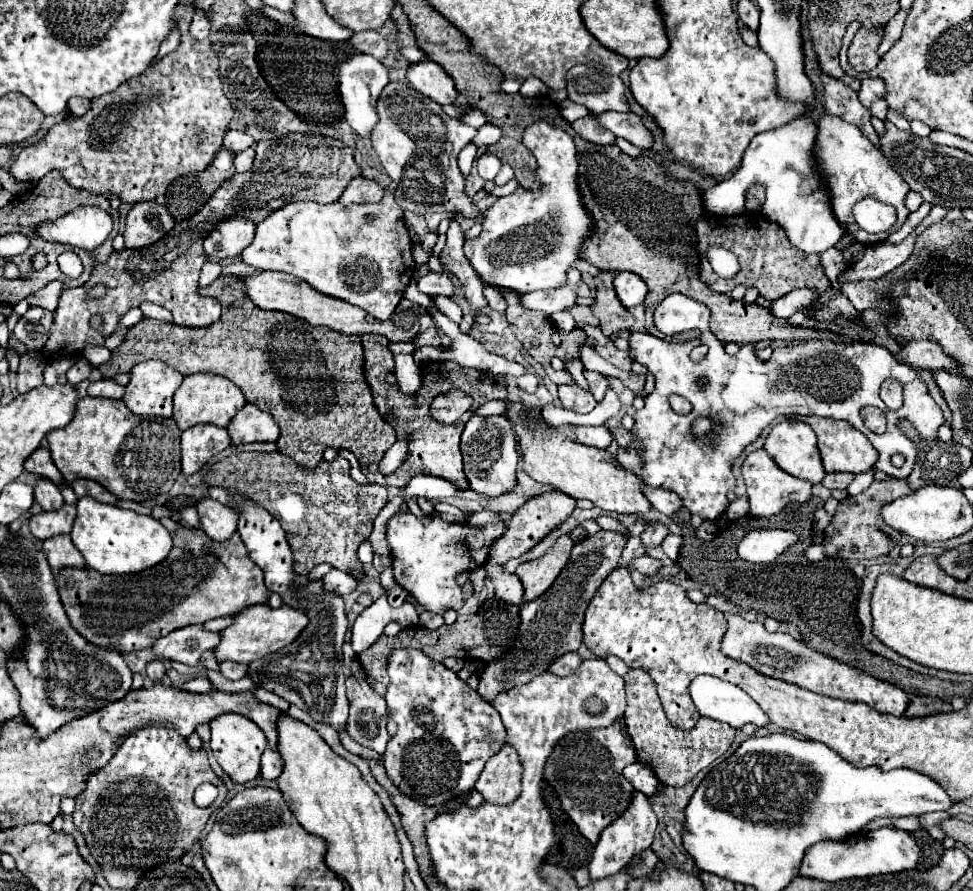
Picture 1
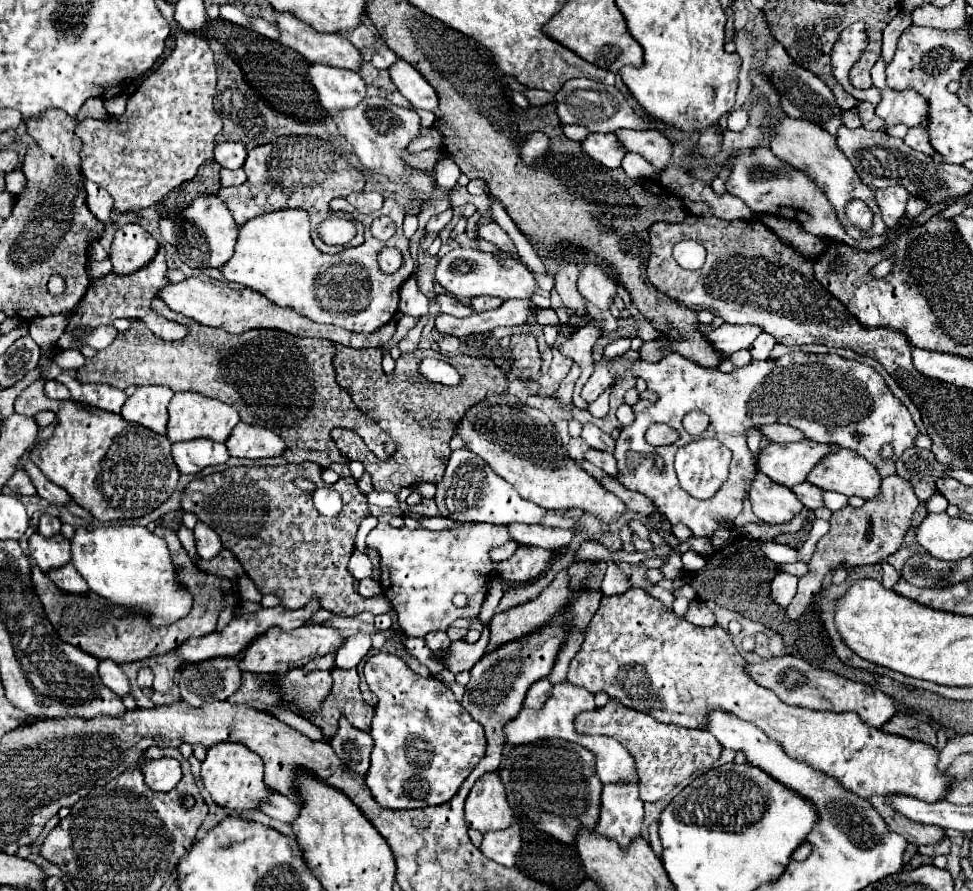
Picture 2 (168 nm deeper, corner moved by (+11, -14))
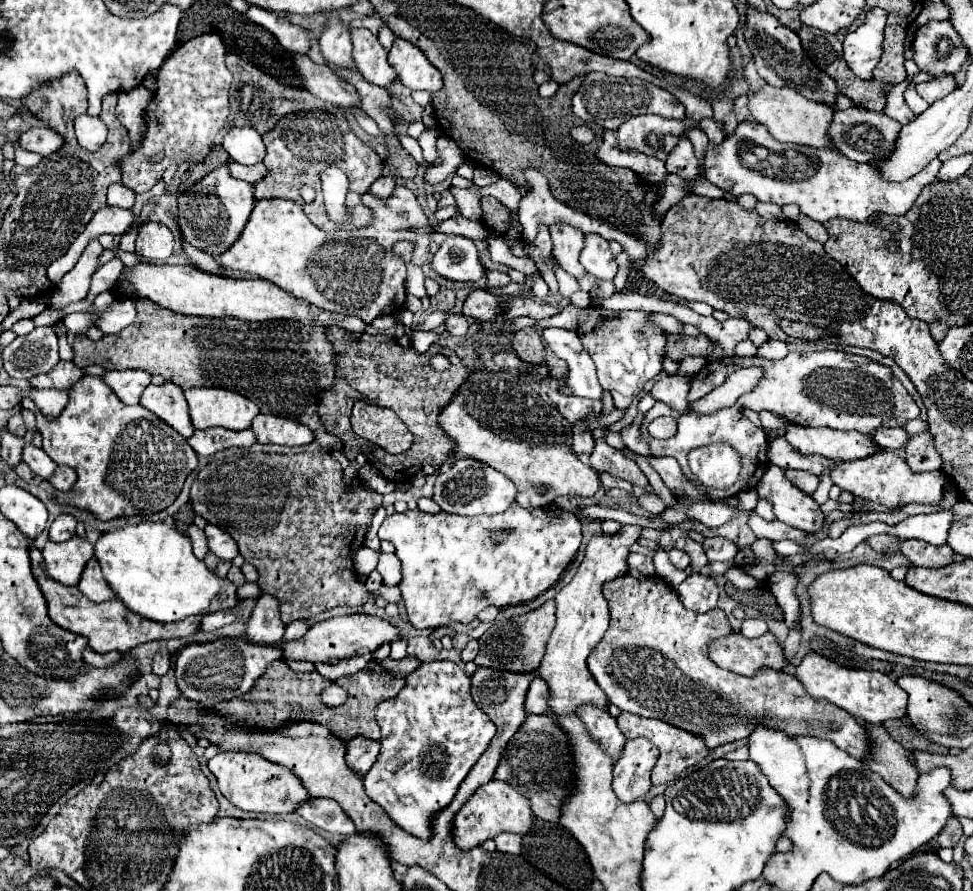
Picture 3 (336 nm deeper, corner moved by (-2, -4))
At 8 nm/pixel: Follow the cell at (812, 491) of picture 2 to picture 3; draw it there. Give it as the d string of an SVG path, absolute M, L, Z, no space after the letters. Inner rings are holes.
M787 469L785 477L807 495L811 495L817 489L817 483L819 483L817 475L809 473L809 471L799 471L799 469Z

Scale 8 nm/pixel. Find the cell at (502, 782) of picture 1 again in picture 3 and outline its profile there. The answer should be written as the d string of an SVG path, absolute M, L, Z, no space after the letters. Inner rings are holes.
M489 781L481 785L467 803L455 813L451 821L451 835L461 851L471 851L479 845L483 845L487 839L495 839L499 833L519 833L525 835L533 825L533 813L529 807L529 801L519 795L511 785L503 781Z

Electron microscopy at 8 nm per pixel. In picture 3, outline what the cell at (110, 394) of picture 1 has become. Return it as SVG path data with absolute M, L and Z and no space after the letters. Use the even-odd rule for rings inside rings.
M131 369L131 371L109 371L103 375L107 385L117 393L117 397L127 403L135 405L139 403L141 393L151 383L151 375L147 371Z

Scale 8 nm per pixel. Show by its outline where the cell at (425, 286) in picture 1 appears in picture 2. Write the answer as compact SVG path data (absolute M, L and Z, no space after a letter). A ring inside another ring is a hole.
M436 295L436 301L438 305L442 307L442 313L448 313L448 315L454 315L454 317L466 317L472 313L470 307L462 305L456 297L452 295Z

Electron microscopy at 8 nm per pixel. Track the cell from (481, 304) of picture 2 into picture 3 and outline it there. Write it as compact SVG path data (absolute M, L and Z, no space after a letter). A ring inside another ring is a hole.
M489 271L489 273L487 273L487 285L505 287L509 281L511 281L511 279L509 279L507 273L501 273L501 271Z

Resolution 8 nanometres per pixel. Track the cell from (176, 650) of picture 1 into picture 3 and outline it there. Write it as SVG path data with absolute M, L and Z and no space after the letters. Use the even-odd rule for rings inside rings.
M261 595L251 619L247 621L247 639L253 643L275 645L281 641L285 633L285 625L279 617L279 605L275 597Z

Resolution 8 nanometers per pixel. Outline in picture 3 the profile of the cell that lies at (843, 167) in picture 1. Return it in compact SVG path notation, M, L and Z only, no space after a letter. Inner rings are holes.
M763 85L757 93L753 93L749 97L749 111L751 111L753 119L763 123L777 141L797 143L797 145L831 147L831 141L827 137L827 129L829 129L829 123L833 117L833 109L829 105L815 103L815 101L801 97L795 89Z

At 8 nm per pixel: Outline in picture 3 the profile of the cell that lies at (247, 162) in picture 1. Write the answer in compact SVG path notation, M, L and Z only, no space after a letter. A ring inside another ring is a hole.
M235 161L229 163L229 169L231 169L231 175L235 179L241 179L241 181L247 181L251 185L255 185L257 181L261 181L265 175L267 175L267 169L263 163L257 163L253 167L247 167L247 165L239 165Z

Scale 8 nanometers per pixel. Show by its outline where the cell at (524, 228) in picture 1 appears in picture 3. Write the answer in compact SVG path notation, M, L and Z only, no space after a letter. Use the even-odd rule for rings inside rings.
M447 237L433 255L431 267L437 275L451 281L473 283L483 275L483 265L473 241L465 237Z

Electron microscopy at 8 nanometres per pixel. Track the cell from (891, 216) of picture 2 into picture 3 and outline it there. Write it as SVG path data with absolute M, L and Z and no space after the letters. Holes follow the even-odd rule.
M741 121L721 145L709 143L707 153L703 155L703 177L723 191L733 195L749 193L759 201L771 201L777 205L797 203L803 215L819 223L833 217L867 221L877 213L905 215L921 189L937 177L939 169L941 161L935 159L927 169L903 183L883 183L871 173L871 165L867 163L855 163L835 149L775 141L767 127L755 121Z

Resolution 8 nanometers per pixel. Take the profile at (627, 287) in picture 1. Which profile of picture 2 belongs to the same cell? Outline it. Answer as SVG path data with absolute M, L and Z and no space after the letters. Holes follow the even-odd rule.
M586 265L580 271L578 291L600 311L610 311L618 297L618 285L598 265Z

